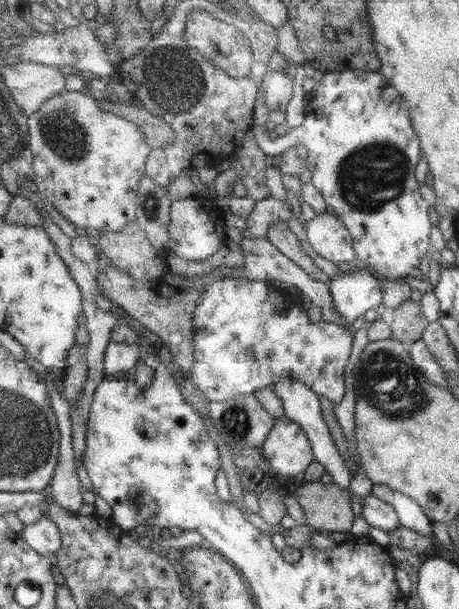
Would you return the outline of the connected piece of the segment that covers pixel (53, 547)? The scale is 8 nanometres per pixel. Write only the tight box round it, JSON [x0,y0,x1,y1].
[22,516,63,558]

